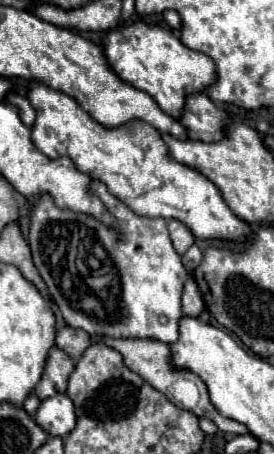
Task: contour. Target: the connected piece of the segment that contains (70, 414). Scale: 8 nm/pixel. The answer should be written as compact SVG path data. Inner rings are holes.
M56 394L40 402L34 420L46 434L64 438L74 428L74 404L66 394Z

